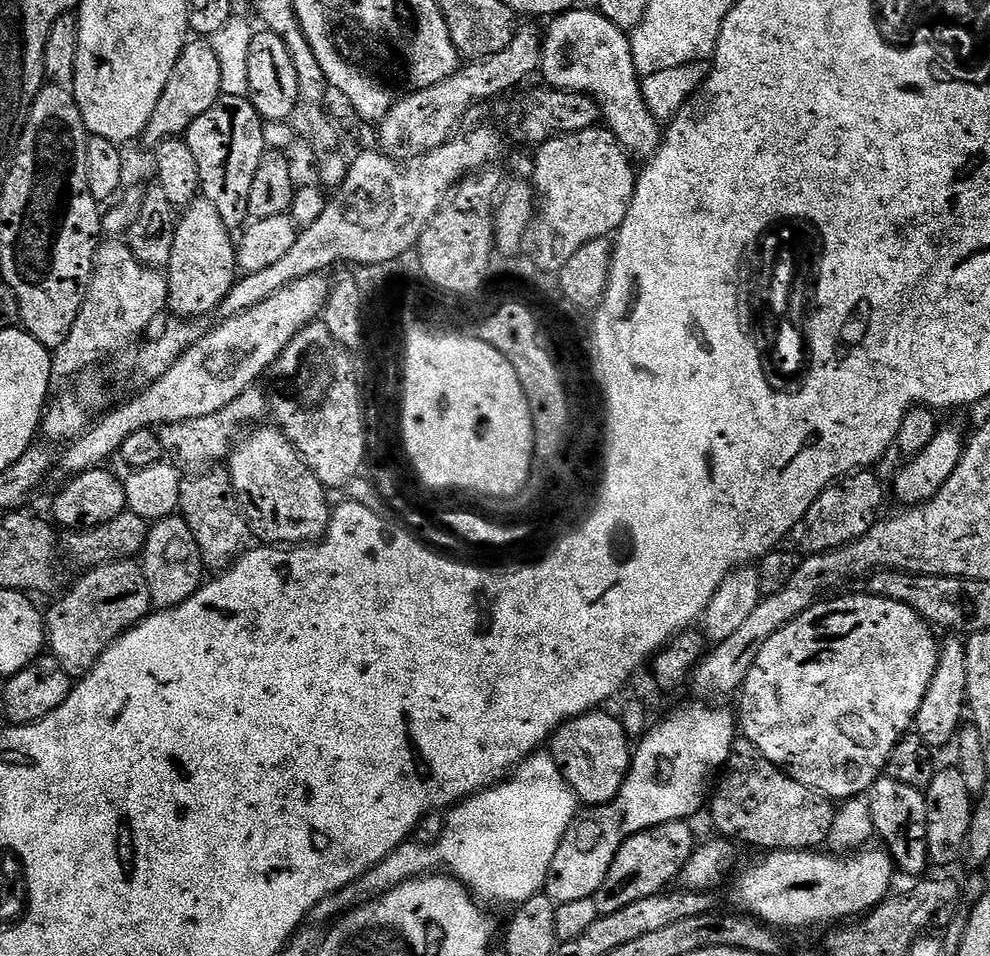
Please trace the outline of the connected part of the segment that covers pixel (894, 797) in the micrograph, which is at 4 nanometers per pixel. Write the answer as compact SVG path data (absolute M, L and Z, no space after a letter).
M881 778L867 793L870 810L874 810L876 836L884 839L895 867L916 876L924 867L929 867L928 855L928 802L919 788L903 784L891 778Z

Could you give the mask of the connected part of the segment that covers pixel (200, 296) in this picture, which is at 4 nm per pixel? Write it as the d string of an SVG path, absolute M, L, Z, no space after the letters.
M196 202L187 209L188 217L177 223L173 241L172 260L166 265L168 278L168 299L170 308L180 318L204 318L207 312L215 313L220 304L230 294L230 290L236 285L238 279L238 265L236 262L237 245L234 243L234 236L228 233L229 225L226 223L215 204L211 202Z

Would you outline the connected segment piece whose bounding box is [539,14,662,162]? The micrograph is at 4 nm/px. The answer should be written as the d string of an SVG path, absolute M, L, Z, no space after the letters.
M601 14L588 16L579 24L572 18L560 18L549 30L548 36L542 40L542 55L540 57L539 71L548 75L547 83L560 90L579 90L589 94L601 94L608 92L608 104L606 100L606 124L611 132L620 139L620 143L628 149L633 157L647 162L655 156L660 148L662 139L662 124L658 116L651 112L644 100L641 88L642 77L636 70L634 58L632 57L632 42L627 31L624 31Z

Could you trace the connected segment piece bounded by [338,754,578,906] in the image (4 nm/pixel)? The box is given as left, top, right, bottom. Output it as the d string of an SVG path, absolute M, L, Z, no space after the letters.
M544 755L529 756L511 773L510 778L501 780L483 792L476 792L455 805L447 813L444 832L436 844L424 845L417 842L401 844L395 853L387 856L379 866L371 868L365 876L358 878L348 888L343 888L338 893L339 899L344 899L348 906L352 906L357 902L367 901L379 893L387 892L388 889L395 888L397 884L403 884L406 880L419 878L433 870L444 869L463 881L481 901L493 900L496 904L519 906L526 903L530 897L541 895L545 891L544 883L547 880L549 883L553 875L560 843L574 823L574 817L577 815L576 804L578 805L578 797L565 782L555 759L551 755Z

